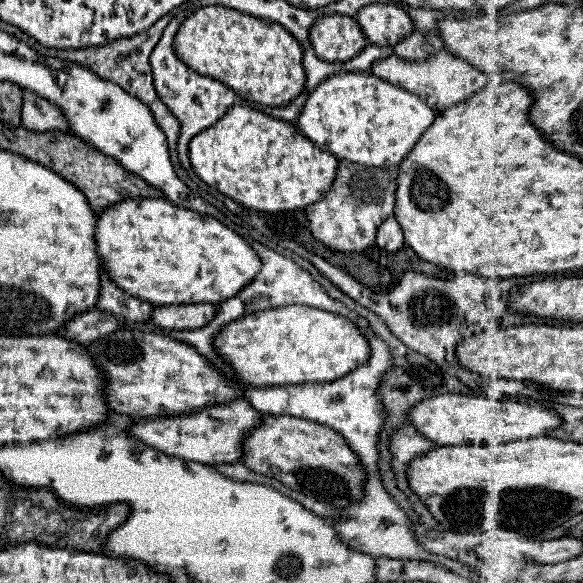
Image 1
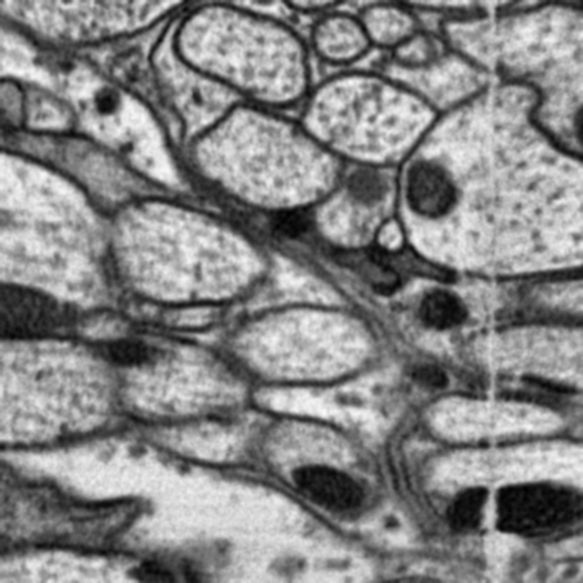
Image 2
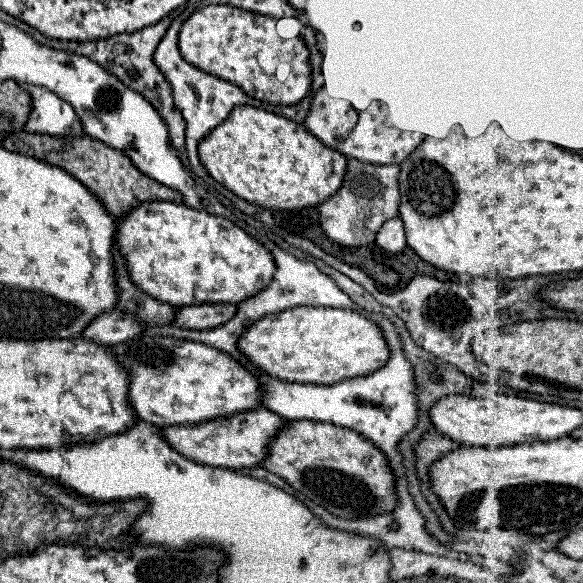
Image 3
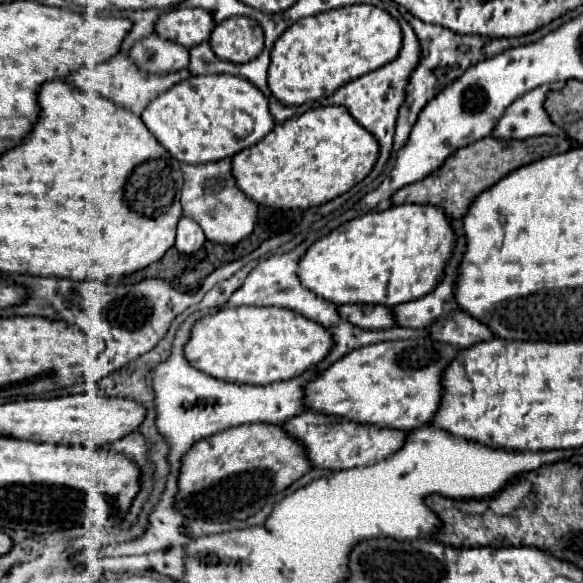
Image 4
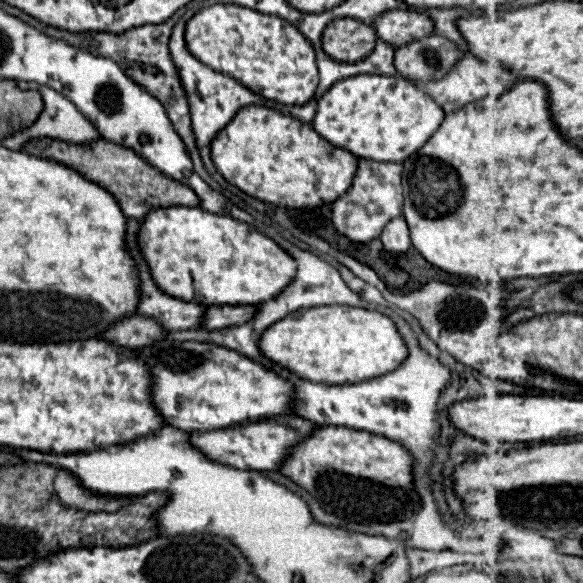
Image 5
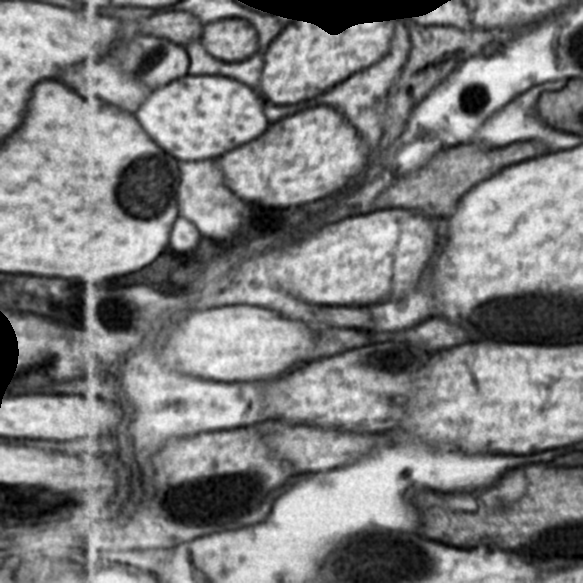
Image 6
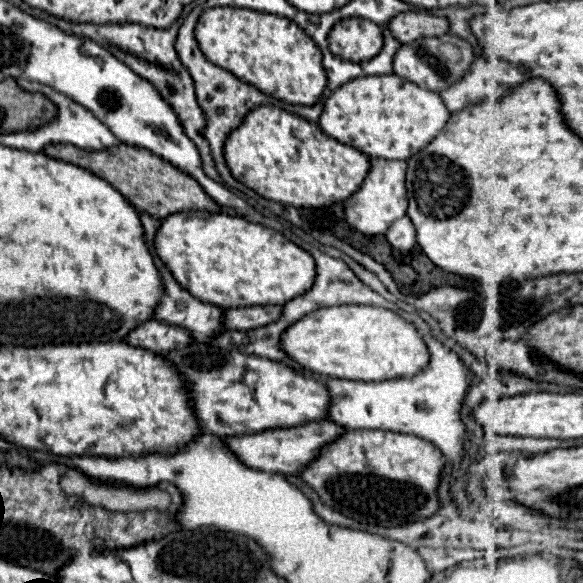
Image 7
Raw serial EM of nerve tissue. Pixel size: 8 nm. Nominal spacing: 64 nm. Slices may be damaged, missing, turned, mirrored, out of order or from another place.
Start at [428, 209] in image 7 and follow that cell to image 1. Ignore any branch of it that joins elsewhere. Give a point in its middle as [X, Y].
[484, 193]

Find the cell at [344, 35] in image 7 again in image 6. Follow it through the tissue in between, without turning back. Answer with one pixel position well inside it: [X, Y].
[233, 40]

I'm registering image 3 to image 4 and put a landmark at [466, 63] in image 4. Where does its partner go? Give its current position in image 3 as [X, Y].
[116, 63]

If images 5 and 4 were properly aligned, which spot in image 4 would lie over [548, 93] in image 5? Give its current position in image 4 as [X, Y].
[34, 93]

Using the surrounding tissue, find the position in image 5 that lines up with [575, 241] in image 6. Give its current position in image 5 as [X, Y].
[7, 241]

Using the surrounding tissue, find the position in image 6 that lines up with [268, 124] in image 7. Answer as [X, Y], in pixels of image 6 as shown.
[314, 124]

